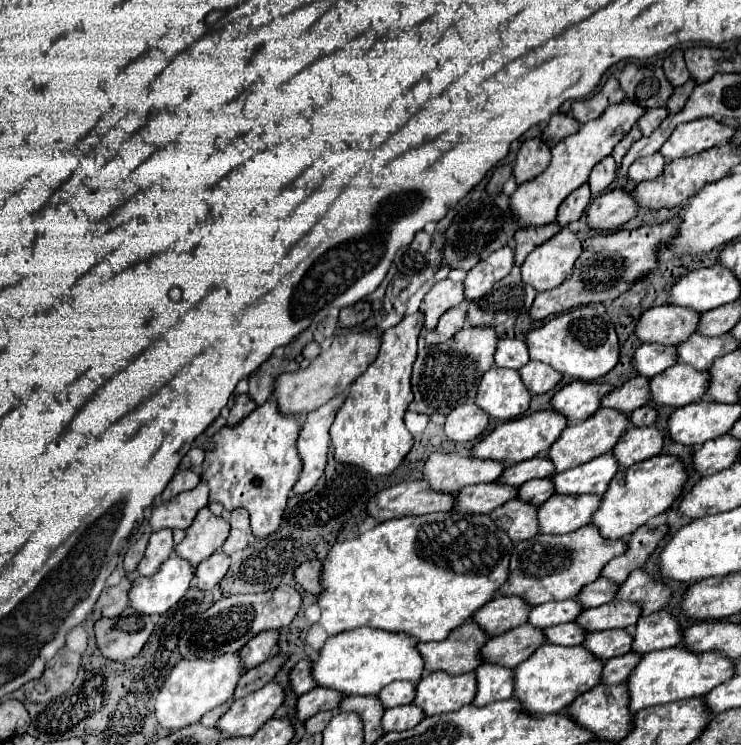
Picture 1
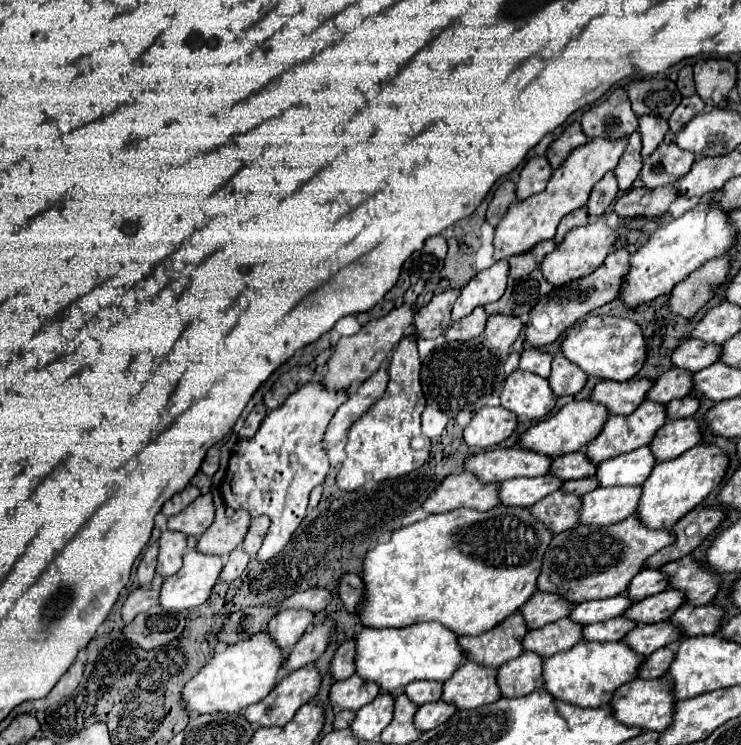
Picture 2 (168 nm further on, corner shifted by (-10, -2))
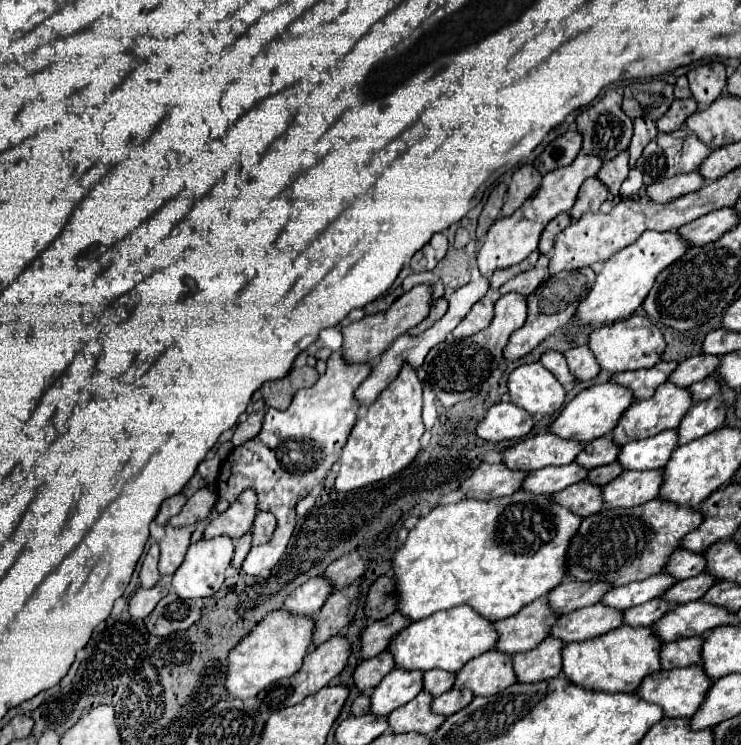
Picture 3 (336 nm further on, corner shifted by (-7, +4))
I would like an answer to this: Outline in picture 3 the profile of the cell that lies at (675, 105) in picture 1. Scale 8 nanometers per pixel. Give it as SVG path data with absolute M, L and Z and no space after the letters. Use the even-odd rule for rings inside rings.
M693 99L685 101L673 101L673 105L667 109L667 113L657 121L657 129L661 133L671 133L677 131L685 125L687 117L697 111L697 103Z

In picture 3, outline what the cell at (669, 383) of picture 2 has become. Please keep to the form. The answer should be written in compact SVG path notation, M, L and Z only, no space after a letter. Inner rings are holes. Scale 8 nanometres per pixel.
M701 353L701 355L705 355L705 357L689 357L689 359L681 361L679 369L675 369L669 379L675 385L687 385L689 387L689 385L703 381L705 377L713 375L719 367L721 357L717 357L717 355L707 357L707 353Z

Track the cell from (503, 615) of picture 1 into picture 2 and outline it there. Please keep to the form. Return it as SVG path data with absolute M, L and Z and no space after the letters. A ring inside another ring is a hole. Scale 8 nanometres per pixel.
M536 591L520 609L518 613L524 617L528 629L538 629L548 623L554 623L568 615L568 607L572 603L564 603L560 597L552 593Z

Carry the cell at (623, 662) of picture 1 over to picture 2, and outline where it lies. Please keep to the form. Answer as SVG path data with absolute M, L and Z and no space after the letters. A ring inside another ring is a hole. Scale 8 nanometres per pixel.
M670 647L656 649L640 665L638 677L640 679L658 679L658 677L662 677L664 671L668 671L668 663L672 663L672 655L674 655L674 651Z

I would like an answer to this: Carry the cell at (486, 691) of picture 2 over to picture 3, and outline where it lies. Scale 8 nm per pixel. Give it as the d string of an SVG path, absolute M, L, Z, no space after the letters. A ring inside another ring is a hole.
M491 649L471 659L459 673L455 689L473 689L475 695L495 695L517 683L513 671L513 657Z

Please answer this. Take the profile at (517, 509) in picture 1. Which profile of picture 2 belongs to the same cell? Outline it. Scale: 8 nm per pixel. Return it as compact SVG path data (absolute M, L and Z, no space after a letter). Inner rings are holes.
M554 491L548 497L534 503L532 507L528 507L532 517L544 523L552 533L560 533L566 531L568 527L574 527L578 509L580 509L580 497L564 495L560 491Z

